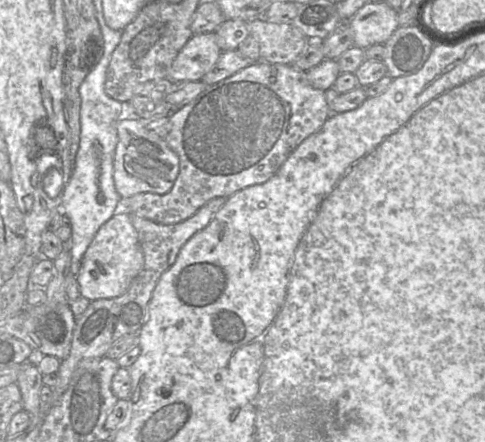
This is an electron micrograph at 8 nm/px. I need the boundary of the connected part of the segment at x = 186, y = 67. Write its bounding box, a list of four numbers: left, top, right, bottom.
[167,32,221,82]

